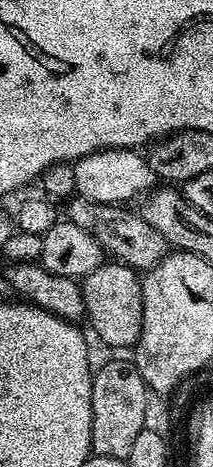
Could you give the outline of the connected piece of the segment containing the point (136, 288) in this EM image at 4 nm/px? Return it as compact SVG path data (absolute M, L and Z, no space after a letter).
M115 260L104 262L84 277L81 285L85 316L98 338L115 348L134 347L143 327L145 304L142 281L136 269Z

